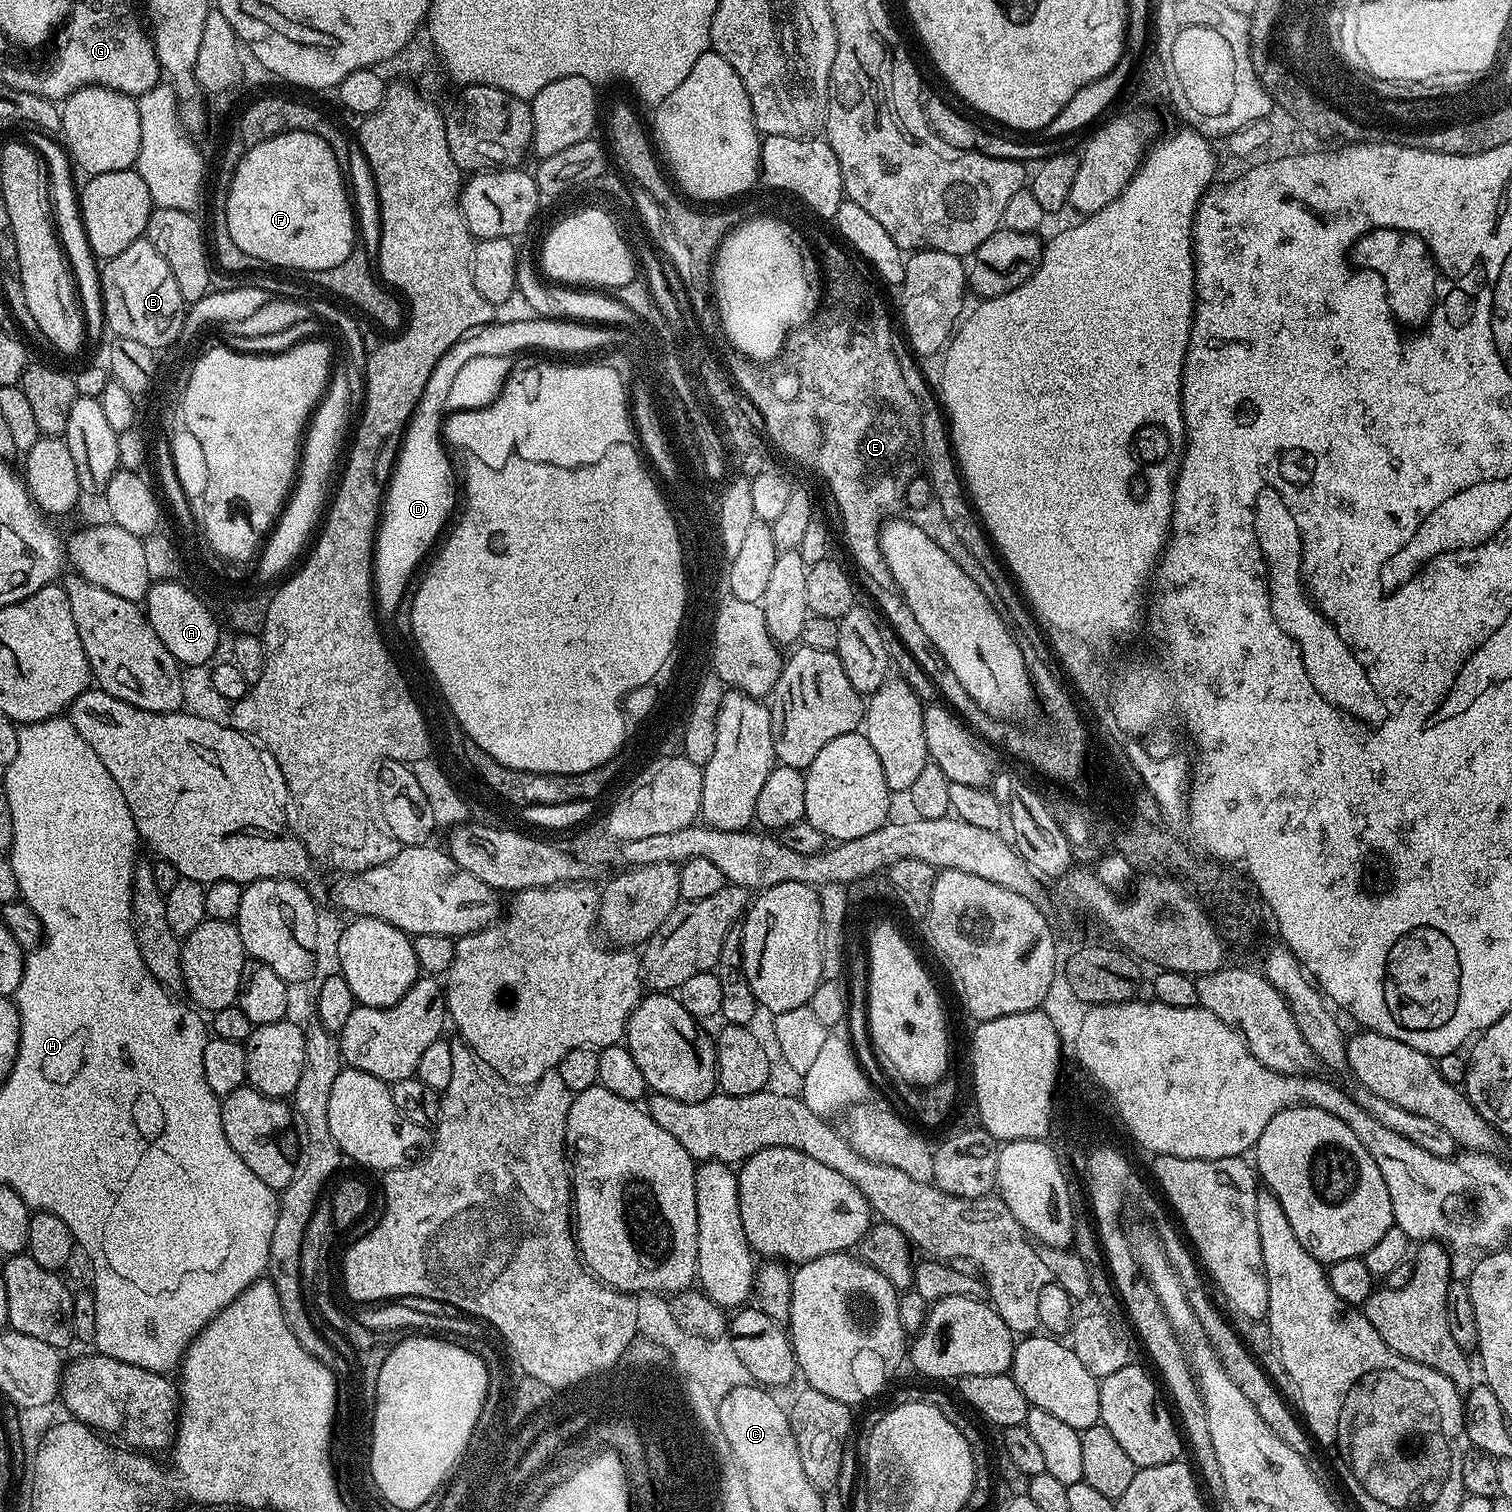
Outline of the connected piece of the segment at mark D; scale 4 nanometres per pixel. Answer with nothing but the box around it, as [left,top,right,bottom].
[374,322,551,616]

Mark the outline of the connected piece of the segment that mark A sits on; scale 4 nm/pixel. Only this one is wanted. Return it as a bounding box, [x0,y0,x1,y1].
[146,579,220,665]

